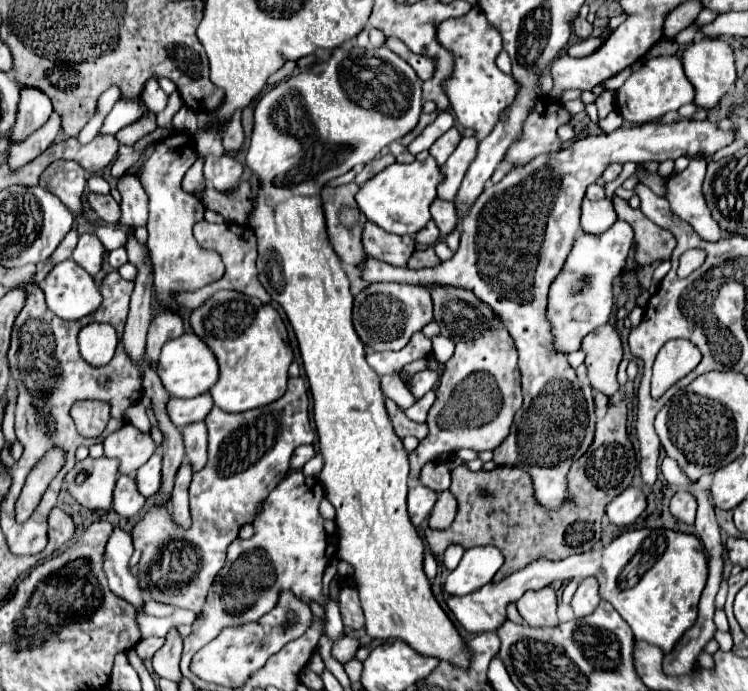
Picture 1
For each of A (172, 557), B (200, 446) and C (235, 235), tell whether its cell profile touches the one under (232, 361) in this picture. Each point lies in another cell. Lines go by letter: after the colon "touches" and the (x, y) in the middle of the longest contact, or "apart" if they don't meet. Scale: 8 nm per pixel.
A: touches (253, 408)
B: apart
C: touches (232, 289)

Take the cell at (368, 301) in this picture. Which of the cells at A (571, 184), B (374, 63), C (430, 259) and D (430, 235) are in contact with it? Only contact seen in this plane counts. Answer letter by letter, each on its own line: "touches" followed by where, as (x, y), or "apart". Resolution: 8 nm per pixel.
A: touches (403, 282)
B: touches (354, 326)
C: apart
D: apart

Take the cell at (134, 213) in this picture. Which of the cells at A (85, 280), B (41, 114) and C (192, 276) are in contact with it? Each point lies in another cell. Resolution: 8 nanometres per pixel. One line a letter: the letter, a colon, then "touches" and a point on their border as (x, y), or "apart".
A: apart
B: apart
C: touches (147, 198)

